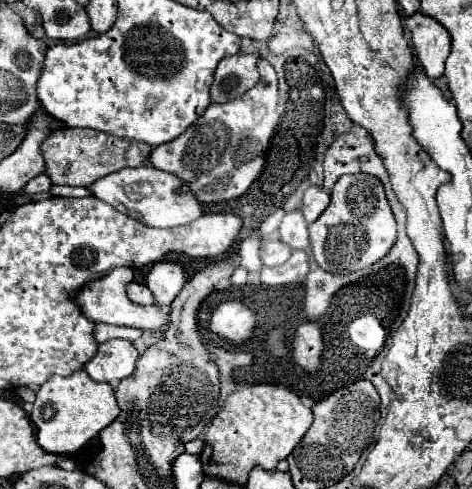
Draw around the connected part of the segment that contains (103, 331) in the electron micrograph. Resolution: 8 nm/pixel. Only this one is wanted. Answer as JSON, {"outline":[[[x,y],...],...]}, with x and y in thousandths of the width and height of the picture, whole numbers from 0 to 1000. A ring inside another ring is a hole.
{"outline":[[[201,661],[201,677],[197,677],[206,701],[222,701],[222,697],[244,693],[244,689],[252,689],[252,693],[265,689],[265,693],[273,693],[273,697],[286,697],[286,693],[299,689],[299,681],[303,681],[299,673],[248,669],[248,665],[227,665],[227,661]]]}

